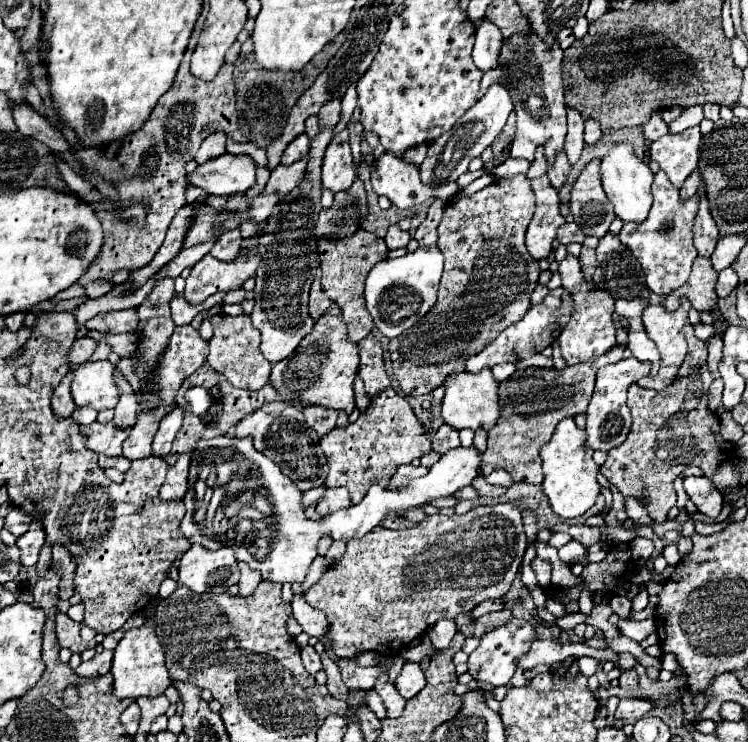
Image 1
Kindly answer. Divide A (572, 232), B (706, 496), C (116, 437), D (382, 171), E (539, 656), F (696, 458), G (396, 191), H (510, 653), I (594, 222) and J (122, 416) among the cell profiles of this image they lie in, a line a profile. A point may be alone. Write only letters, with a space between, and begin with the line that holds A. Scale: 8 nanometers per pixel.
A
B
C
D G
E
F
H
I
J

